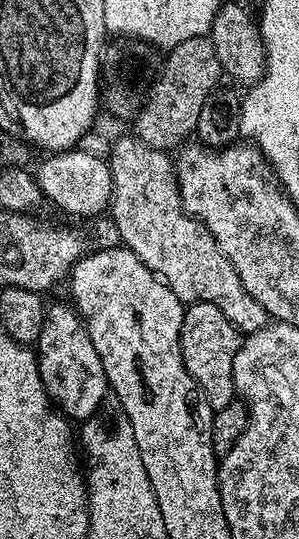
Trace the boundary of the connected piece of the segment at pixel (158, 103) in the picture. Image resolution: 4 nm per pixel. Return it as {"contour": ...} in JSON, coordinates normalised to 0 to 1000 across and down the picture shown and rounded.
{"contour":[[[706,69],[609,74],[609,82],[572,87],[545,109],[522,150],[505,154],[495,180],[455,210],[452,254],[468,256],[492,271],[552,282],[585,280],[605,265],[645,254],[676,193],[689,187],[689,178],[726,165],[732,152],[722,150],[732,145],[742,145],[742,132]]]}

